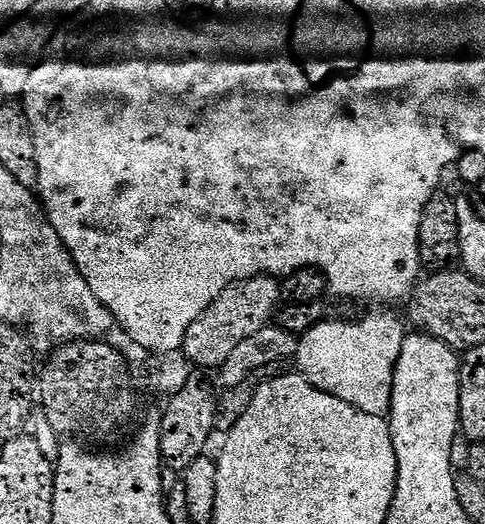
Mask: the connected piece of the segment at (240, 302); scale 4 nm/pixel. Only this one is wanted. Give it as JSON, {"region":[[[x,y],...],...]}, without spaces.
{"region":[[[251,277],[231,285],[210,304],[201,318],[193,323],[185,335],[182,354],[195,364],[196,368],[208,371],[218,369],[230,353],[244,339],[249,339],[274,320],[282,299],[280,282],[273,277]]]}

